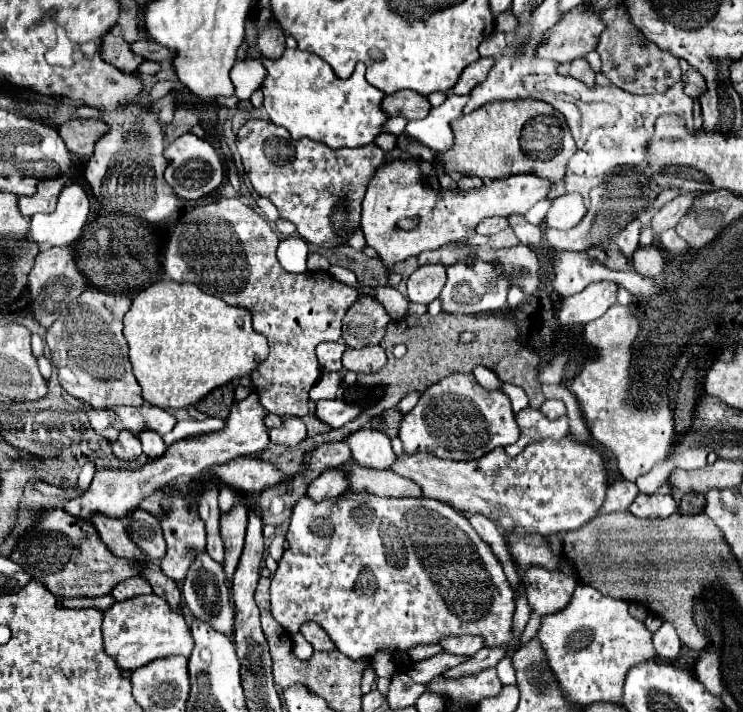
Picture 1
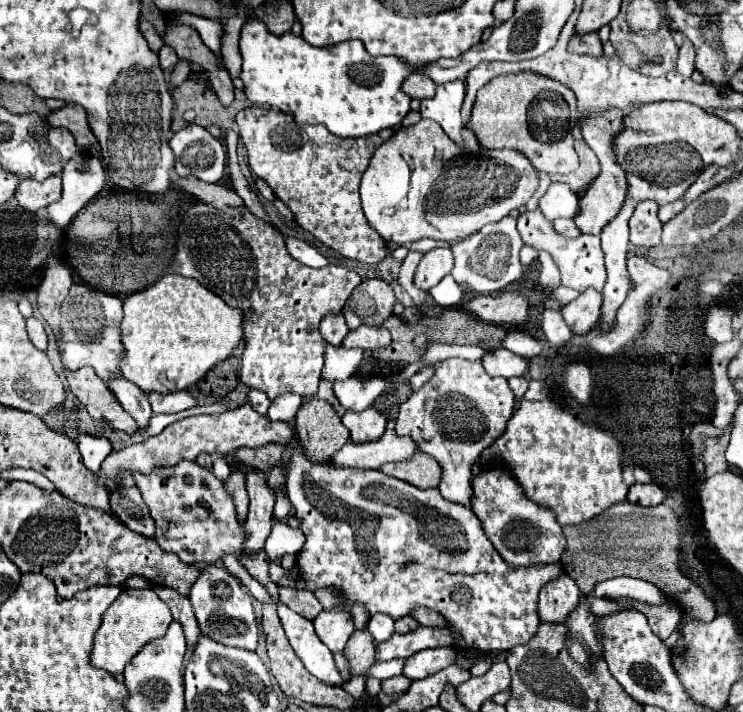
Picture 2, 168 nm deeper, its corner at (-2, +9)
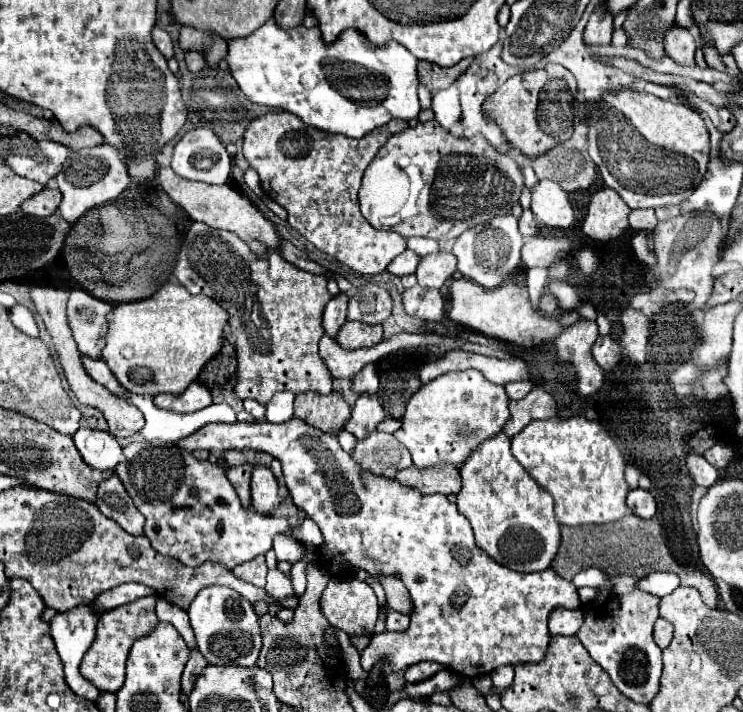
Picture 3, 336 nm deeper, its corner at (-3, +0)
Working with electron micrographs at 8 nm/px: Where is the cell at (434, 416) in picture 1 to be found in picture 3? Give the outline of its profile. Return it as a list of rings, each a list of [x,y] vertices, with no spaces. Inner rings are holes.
[[[478,370],[446,372],[410,398],[402,426],[394,432],[394,438],[410,450],[416,466],[452,464],[454,468],[462,468],[482,442],[504,428],[510,418],[508,402],[504,386],[488,382]]]

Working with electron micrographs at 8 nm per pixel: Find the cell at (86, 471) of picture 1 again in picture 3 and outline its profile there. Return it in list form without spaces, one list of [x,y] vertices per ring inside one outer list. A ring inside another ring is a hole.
[[[80,428],[72,438],[84,462],[94,470],[114,470],[116,464],[122,460],[122,448],[108,432]]]

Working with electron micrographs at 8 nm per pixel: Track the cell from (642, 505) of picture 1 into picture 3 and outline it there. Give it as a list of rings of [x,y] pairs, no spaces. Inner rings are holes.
[[[630,490],[628,492],[628,508],[640,518],[652,518],[656,514],[656,502],[646,490]]]

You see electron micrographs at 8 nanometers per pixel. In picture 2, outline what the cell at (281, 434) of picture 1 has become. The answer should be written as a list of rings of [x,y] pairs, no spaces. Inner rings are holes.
[[[283,393],[275,401],[271,401],[267,415],[271,421],[293,421],[301,401],[303,397],[299,397],[297,393]]]

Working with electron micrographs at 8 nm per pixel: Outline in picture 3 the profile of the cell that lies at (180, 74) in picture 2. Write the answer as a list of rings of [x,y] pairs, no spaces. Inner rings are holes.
[[[186,52],[186,66],[188,66],[188,70],[190,72],[200,72],[204,66],[206,66],[206,62],[204,62],[204,56],[200,54],[200,52]]]

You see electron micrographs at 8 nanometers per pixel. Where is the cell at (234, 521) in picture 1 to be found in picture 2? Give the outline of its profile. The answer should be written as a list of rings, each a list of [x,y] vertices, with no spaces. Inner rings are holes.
[[[233,471],[225,481],[225,489],[235,501],[235,509],[237,509],[239,519],[245,521],[247,507],[249,507],[249,497],[247,497],[247,489],[245,489],[245,475],[239,471]]]

